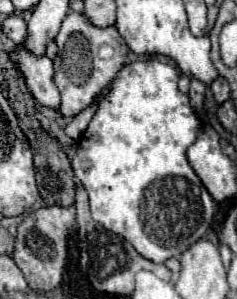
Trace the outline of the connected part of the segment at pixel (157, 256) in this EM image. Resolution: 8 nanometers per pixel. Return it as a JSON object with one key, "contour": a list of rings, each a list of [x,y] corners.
{"contour":[[[148,59],[148,61],[134,61],[134,63],[128,63],[124,65],[118,75],[114,77],[112,81],[112,87],[108,89],[106,95],[100,97],[98,101],[98,109],[88,125],[88,129],[82,133],[80,137],[80,145],[78,145],[78,153],[76,157],[72,159],[72,167],[74,167],[74,175],[76,179],[84,185],[84,189],[88,191],[88,197],[90,197],[90,209],[92,209],[92,219],[96,223],[100,223],[104,229],[124,237],[126,241],[130,241],[134,245],[134,249],[144,255],[146,259],[154,261],[154,263],[164,263],[166,259],[170,257],[180,257],[182,251],[186,251],[190,245],[194,245],[198,239],[204,239],[210,231],[210,225],[212,225],[212,217],[214,217],[214,209],[216,209],[216,203],[212,199],[212,195],[204,189],[200,177],[194,173],[194,169],[190,167],[188,159],[186,159],[186,149],[196,141],[198,137],[198,131],[200,131],[200,119],[198,115],[194,113],[194,109],[190,107],[190,101],[186,95],[182,95],[178,91],[178,71],[172,63],[166,63],[166,61],[160,61],[160,59]]]}

